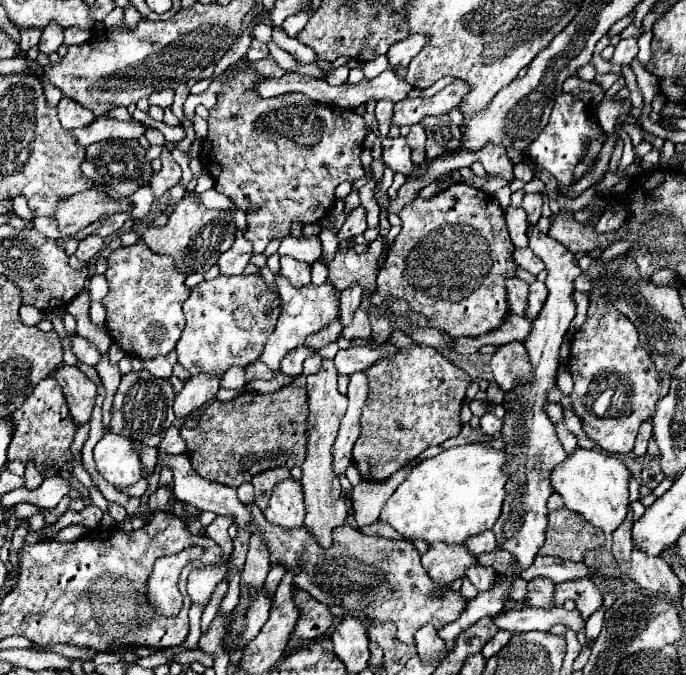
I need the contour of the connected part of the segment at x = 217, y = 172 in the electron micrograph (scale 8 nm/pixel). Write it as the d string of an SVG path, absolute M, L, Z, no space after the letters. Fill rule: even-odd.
M250 70L234 72L230 82L218 94L216 106L210 110L208 118L208 142L202 140L200 162L214 178L214 188L228 196L230 202L246 212L248 226L242 232L252 244L254 254L264 252L270 240L286 238L292 232L292 224L318 224L334 208L336 186L344 180L360 180L366 172L362 168L360 154L364 150L364 138L370 126L364 124L350 108L334 108L316 104L302 94L286 94L276 98L258 96L252 86L258 82L258 74Z

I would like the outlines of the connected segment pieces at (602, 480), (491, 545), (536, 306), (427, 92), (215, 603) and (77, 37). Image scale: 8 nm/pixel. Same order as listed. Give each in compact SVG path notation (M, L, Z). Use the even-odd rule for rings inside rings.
M576 448L572 454L566 456L564 462L554 466L554 470L550 472L552 490L562 496L566 508L584 515L586 520L604 530L605 546L609 553L612 549L612 532L626 518L626 506L630 502L628 500L628 478L630 478L630 470L624 466L624 462L596 448L594 450Z
M486 530L486 532L478 534L478 536L472 536L472 538L466 542L466 546L468 546L476 556L478 556L478 554L484 554L484 552L500 550L500 544L496 542L492 530Z
M536 280L534 284L530 284L530 292L528 292L528 300L526 300L526 320L528 322L534 322L534 318L540 314L544 302L546 302L546 296L548 296L548 288L544 282Z
M451 76L443 77L443 78L439 79L437 82L435 82L432 86L425 89L421 96L422 97L433 96L438 91L440 91L442 88L444 88L448 84L453 83L454 81L456 81L456 78L454 78L454 77L451 77Z
M222 580L222 584L218 584L218 586L216 586L216 590L214 590L214 594L212 594L212 600L208 602L208 606L206 606L204 614L202 614L202 632L204 632L204 634L208 632L208 628L210 628L212 620L216 618L218 608L220 608L220 602L222 602L222 598L224 598L226 590L228 590L228 582L226 582L226 580Z
M76 27L66 28L64 30L64 44L66 46L74 46L74 44L82 44L86 40L90 40L90 32L82 32L81 29Z

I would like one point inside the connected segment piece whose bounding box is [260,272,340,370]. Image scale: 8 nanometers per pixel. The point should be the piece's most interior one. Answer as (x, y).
(303, 310)

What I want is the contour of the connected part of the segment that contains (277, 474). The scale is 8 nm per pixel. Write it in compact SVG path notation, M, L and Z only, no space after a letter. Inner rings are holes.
M280 466L264 470L258 476L254 476L252 478L252 486L256 490L256 506L260 506L264 510L268 500L270 500L270 492L272 492L274 484L278 480L286 480L286 478L290 478L290 470L288 468L280 468Z

